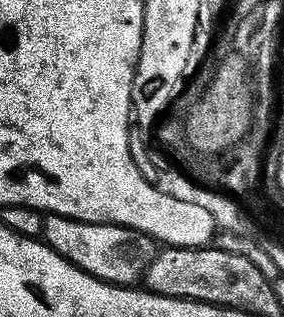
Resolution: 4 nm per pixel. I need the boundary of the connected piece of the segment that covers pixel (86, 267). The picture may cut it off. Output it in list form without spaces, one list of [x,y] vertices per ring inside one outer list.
[[[47,217],[44,222],[44,241],[57,254],[64,256],[74,266],[88,272],[93,278],[108,282],[111,286],[134,288],[145,279],[147,268],[153,264],[156,243],[147,234],[139,230],[130,230],[127,226],[93,226],[87,222],[73,222],[67,218]]]

